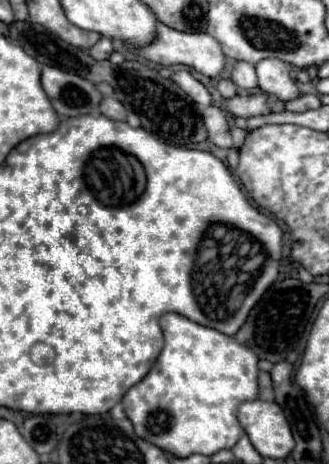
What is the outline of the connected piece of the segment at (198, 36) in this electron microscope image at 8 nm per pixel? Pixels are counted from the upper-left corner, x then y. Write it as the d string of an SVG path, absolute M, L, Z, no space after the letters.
M157 23L157 39L151 45L139 49L139 55L153 61L153 63L159 63L159 65L163 63L163 67L187 65L207 77L217 77L227 65L221 45L209 33L181 33L181 31L175 31L163 23Z

